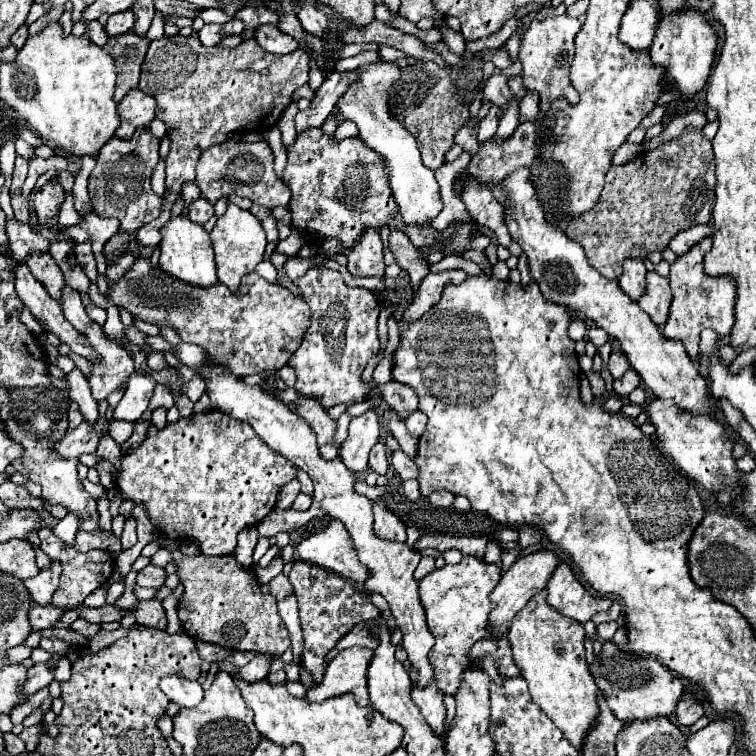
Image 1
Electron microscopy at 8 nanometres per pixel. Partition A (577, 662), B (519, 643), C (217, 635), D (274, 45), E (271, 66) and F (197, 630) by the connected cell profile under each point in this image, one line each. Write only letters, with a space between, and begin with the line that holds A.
A B
C F
D
E

